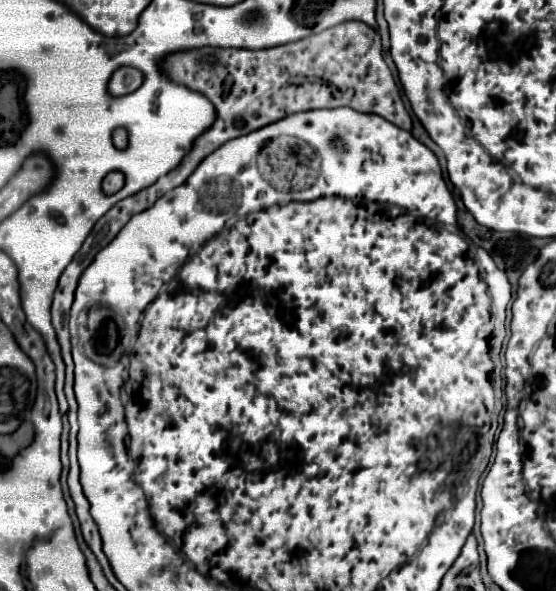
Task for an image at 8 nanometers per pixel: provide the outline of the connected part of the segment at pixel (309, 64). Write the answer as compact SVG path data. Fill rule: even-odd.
M348 21L342 25L336 25L332 29L326 29L318 35L310 35L306 39L272 47L272 49L230 49L230 47L204 47L204 49L188 49L188 51L176 51L164 57L160 63L160 69L168 75L170 81L178 85L186 85L192 91L198 91L206 95L212 105L218 111L218 121L212 125L210 131L206 131L202 137L196 139L192 151L184 157L182 167L176 167L168 175L160 177L152 187L146 187L138 191L132 197L126 197L118 201L90 231L88 239L84 241L82 249L74 255L70 265L60 277L58 289L54 293L52 303L52 325L58 335L58 343L62 347L62 359L66 363L66 397L70 403L68 409L68 421L70 421L70 473L68 473L68 489L72 495L72 501L76 503L76 515L80 521L80 529L84 535L84 541L100 561L104 571L112 571L110 563L102 551L102 537L98 531L98 525L94 523L88 507L88 499L82 493L82 485L78 481L78 465L76 465L76 399L72 391L72 379L74 379L74 363L70 355L70 333L68 333L68 315L74 301L74 291L78 287L78 281L86 267L92 263L96 253L104 249L118 231L128 223L128 219L136 213L142 213L150 209L166 191L182 185L188 175L198 167L198 163L216 151L222 143L248 135L250 131L256 131L264 125L270 125L278 119L284 119L290 113L300 113L308 109L334 109L334 107L352 107L360 113L376 113L394 125L410 131L412 119L402 103L398 85L388 69L388 65L382 59L380 53L380 35L360 21ZM214 55L216 65L208 65L206 57Z

